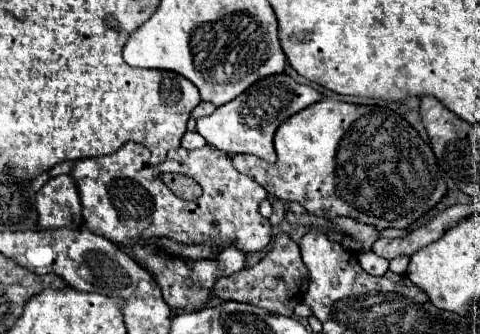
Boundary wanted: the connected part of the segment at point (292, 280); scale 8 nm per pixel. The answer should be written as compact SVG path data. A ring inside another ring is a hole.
M280 234L274 238L272 250L258 264L254 264L252 268L244 268L228 278L218 278L212 288L212 294L222 300L248 302L254 306L262 306L274 314L294 316L294 306L298 306L304 300L308 280L310 280L310 274L306 264L302 262L298 244L290 236Z

